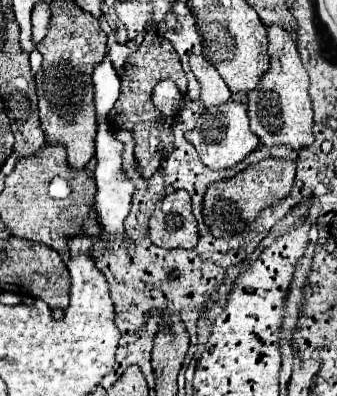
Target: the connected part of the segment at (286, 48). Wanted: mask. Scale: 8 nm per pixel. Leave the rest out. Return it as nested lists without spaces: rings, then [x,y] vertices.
[[[268,26],[268,56],[270,70],[262,82],[248,94],[248,118],[252,132],[260,138],[262,146],[290,146],[292,150],[306,148],[314,142],[312,100],[308,94],[310,78],[296,50],[290,34],[278,26]]]

